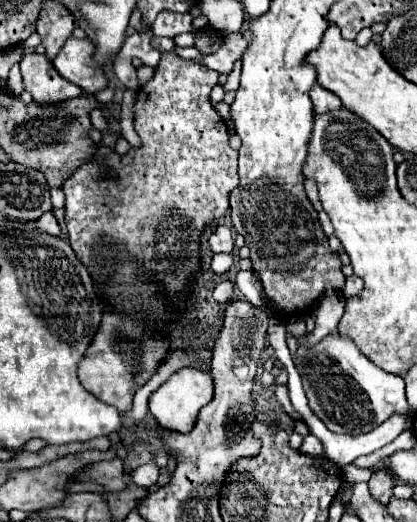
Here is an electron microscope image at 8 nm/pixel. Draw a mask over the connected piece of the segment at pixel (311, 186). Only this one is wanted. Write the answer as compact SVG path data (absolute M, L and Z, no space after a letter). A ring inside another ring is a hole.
M305 180L305 192L307 192L311 204L315 206L315 210L321 212L321 202L319 202L319 196L317 196L317 182L315 180Z

